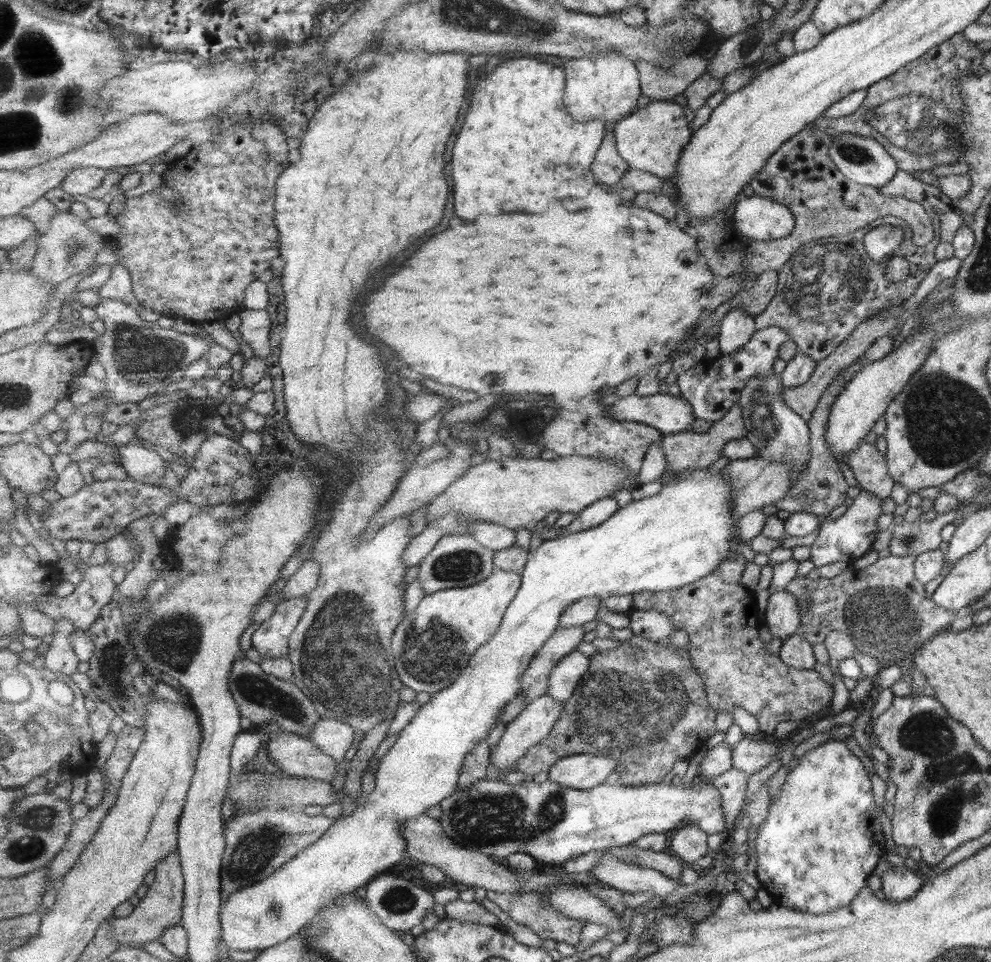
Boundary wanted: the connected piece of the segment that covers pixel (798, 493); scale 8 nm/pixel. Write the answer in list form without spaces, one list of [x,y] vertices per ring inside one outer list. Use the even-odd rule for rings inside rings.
[[[838,375],[828,385],[828,388],[824,390],[811,419],[807,421],[811,433],[810,447],[812,459],[808,469],[802,474],[801,478],[791,486],[788,493],[781,500],[773,504],[778,510],[786,510],[786,512],[790,513],[807,512],[823,517],[828,516],[834,508],[842,505],[845,501],[849,485],[845,482],[842,469],[840,469],[839,463],[835,460],[833,451],[827,446],[825,438],[832,404],[834,404],[836,397],[840,394],[840,387],[842,387],[842,378]]]

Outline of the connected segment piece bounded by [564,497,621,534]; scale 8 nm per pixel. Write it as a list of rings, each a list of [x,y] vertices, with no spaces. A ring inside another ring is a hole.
[[[612,497],[594,502],[593,505],[590,505],[584,512],[580,513],[579,517],[570,523],[568,527],[565,527],[564,534],[584,532],[604,525],[605,522],[608,522],[610,518],[614,517],[620,509],[618,500]]]

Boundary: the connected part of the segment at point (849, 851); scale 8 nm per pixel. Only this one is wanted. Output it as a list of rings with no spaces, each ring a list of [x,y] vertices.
[[[828,740],[806,752],[799,759],[798,766],[787,774],[784,784],[776,794],[776,799],[772,801],[772,805],[769,807],[768,816],[758,827],[758,835],[754,840],[757,853],[755,874],[762,884],[761,888],[767,890],[779,906],[789,907],[796,911],[805,911],[809,914],[830,913],[850,905],[850,902],[858,895],[858,891],[867,885],[868,877],[873,874],[874,868],[880,862],[880,857],[886,852],[886,839],[884,839],[884,830],[880,821],[882,808],[874,801],[870,778],[871,774],[867,762],[857,757],[844,740]]]

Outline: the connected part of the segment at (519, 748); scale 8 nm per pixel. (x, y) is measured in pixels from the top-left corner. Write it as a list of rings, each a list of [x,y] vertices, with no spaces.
[[[549,694],[531,702],[514,721],[508,724],[504,736],[496,745],[493,753],[493,764],[496,768],[501,772],[502,770],[512,771],[512,768],[519,766],[520,760],[526,756],[528,750],[540,745],[552,734],[552,730],[560,720],[560,714],[562,715],[562,710],[565,708],[566,706],[558,703]]]

